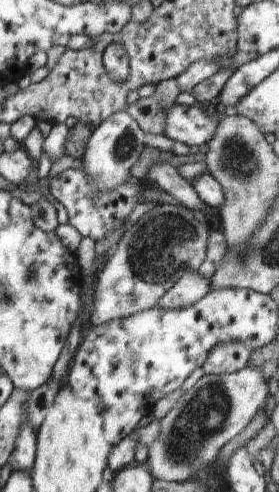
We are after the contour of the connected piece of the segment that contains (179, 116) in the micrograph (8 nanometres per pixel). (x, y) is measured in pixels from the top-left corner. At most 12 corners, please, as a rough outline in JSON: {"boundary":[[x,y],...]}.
{"boundary":[[173,104],[164,136],[193,147],[206,145],[223,116]]}

